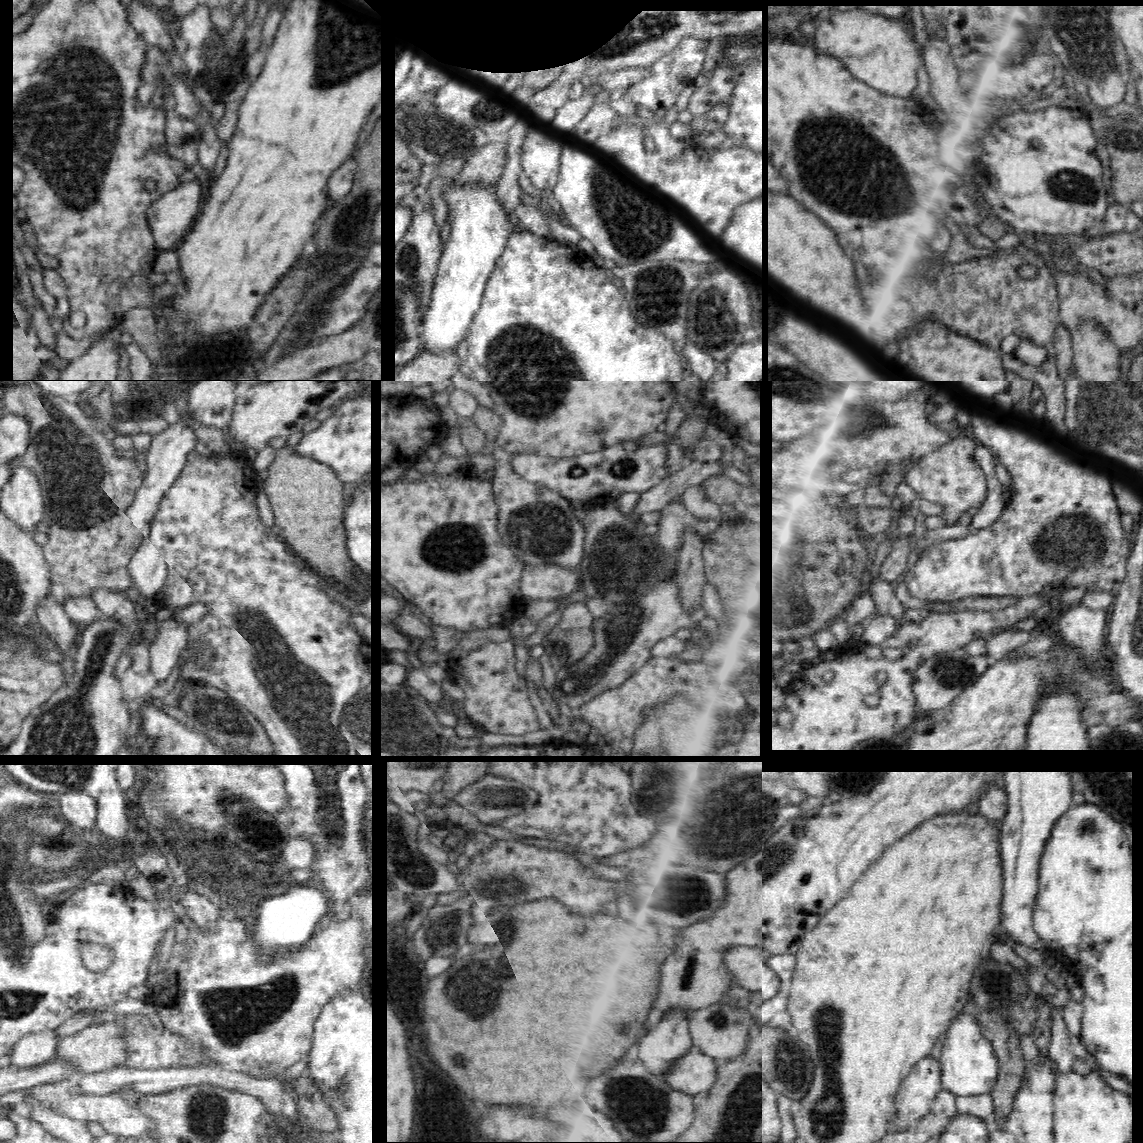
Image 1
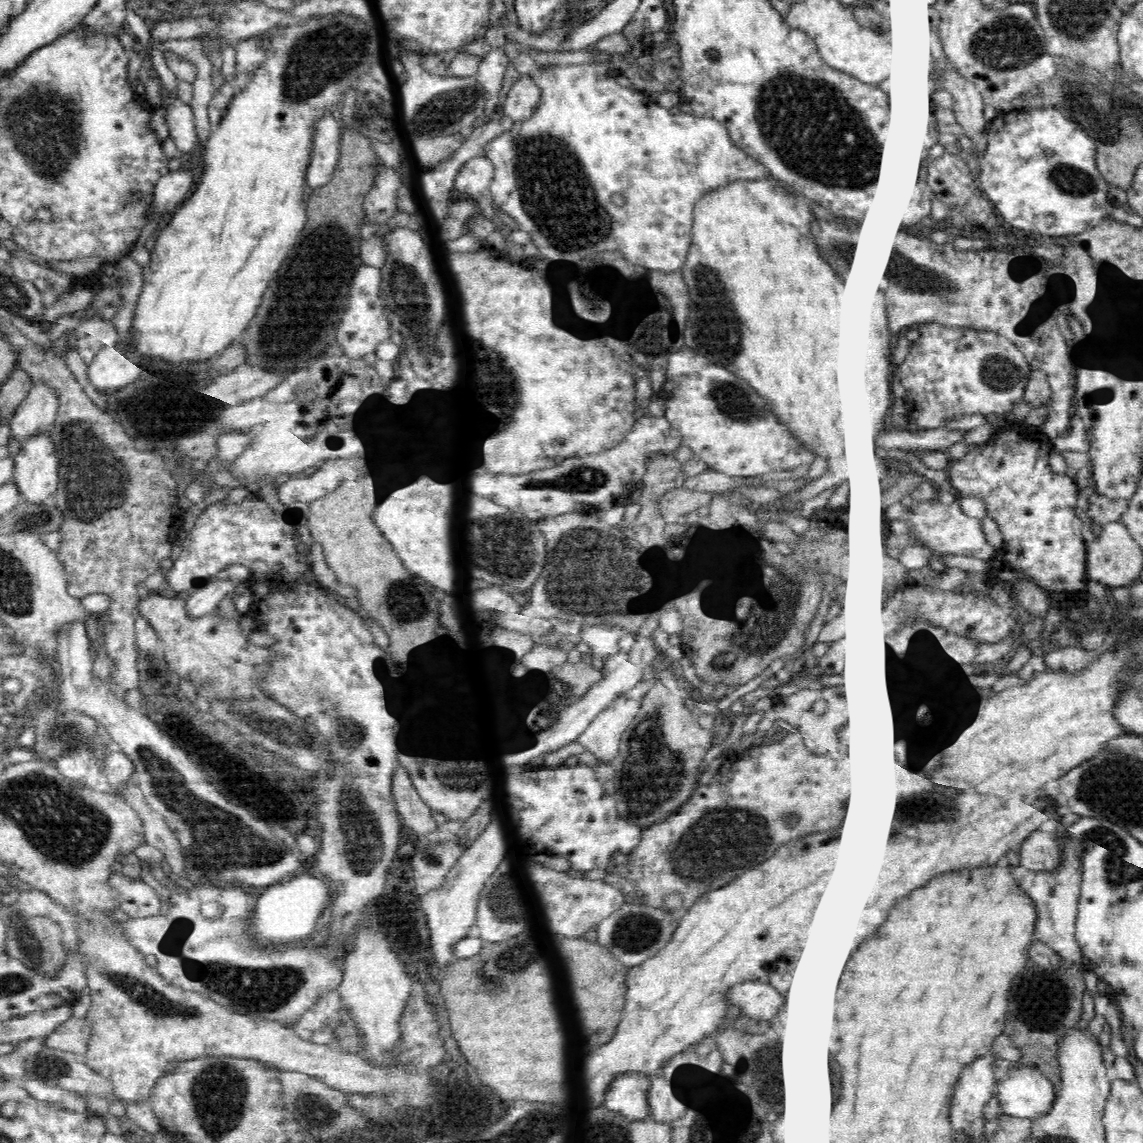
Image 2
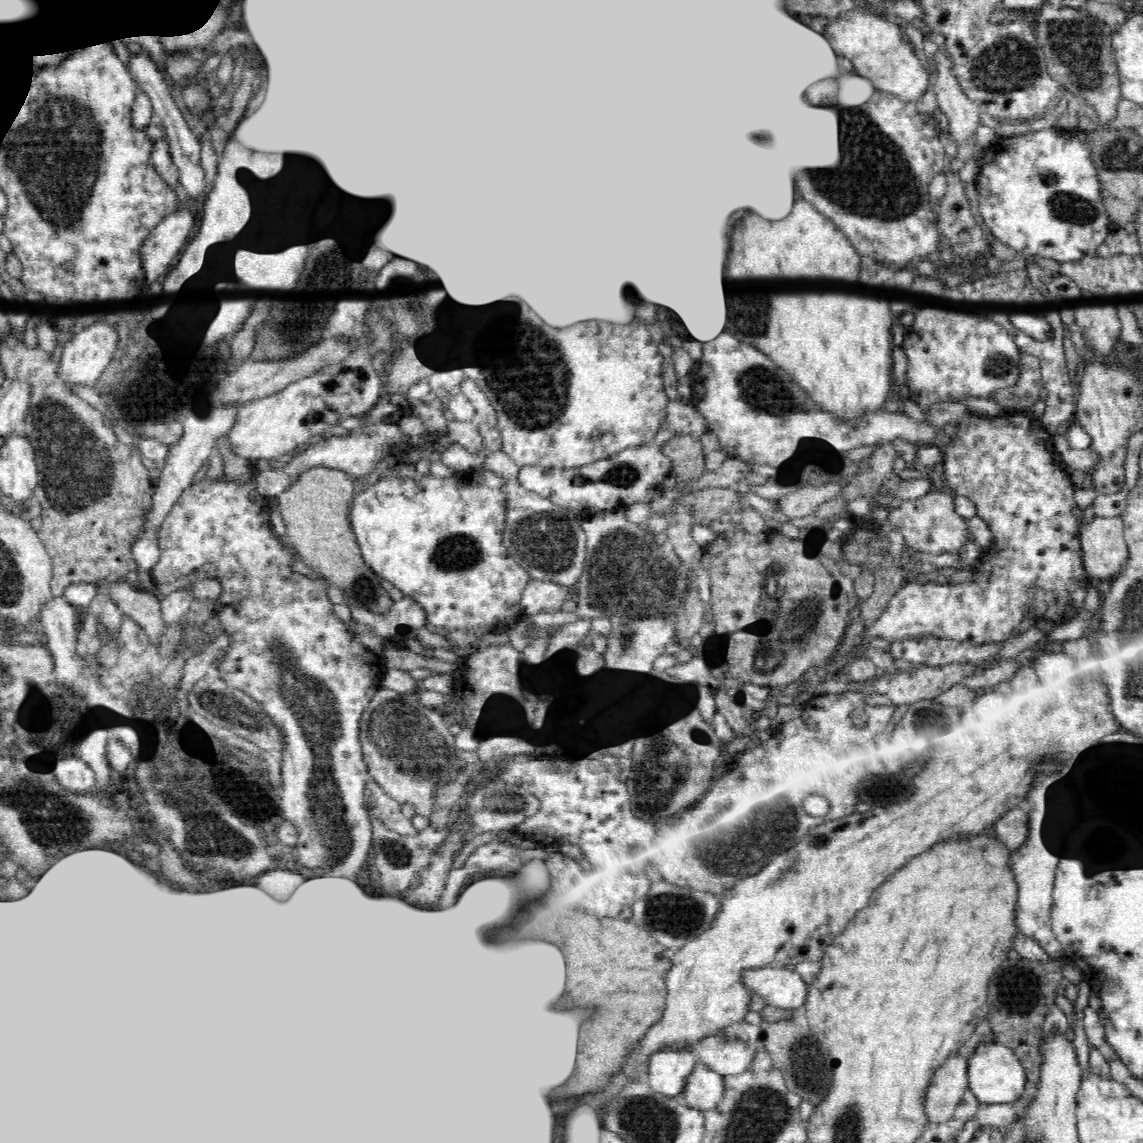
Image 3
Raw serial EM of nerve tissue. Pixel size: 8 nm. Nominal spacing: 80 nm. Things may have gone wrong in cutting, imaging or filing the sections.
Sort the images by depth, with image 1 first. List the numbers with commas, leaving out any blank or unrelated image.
1, 3, 2

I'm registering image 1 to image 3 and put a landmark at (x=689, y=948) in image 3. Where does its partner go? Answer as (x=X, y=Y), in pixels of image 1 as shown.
(x=683, y=928)

